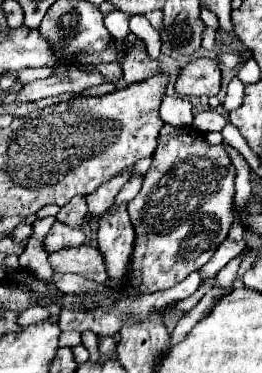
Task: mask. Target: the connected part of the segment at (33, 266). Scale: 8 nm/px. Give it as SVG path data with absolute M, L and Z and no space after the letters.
M55 216L39 218L39 220L33 222L33 234L31 234L31 238L29 238L27 246L25 246L25 252L19 256L19 264L21 264L21 268L27 268L33 274L37 274L37 278L41 282L45 282L45 285L57 296L62 293L51 282L53 270L51 270L51 266L47 262L47 254L43 250L45 236L47 236L49 228L53 226L53 222L55 222Z

